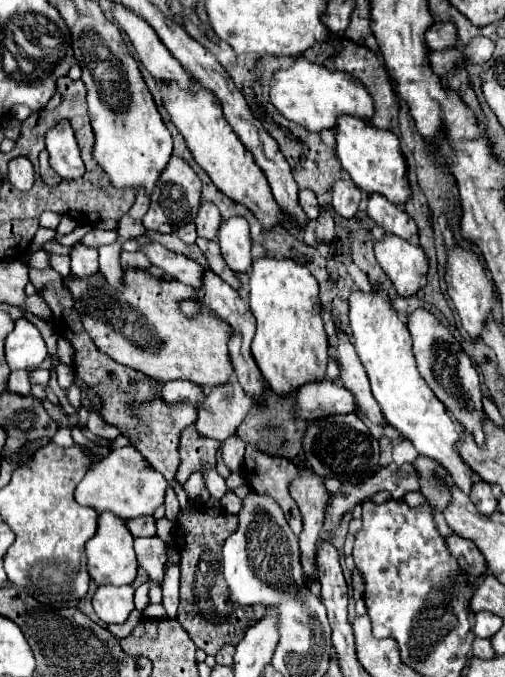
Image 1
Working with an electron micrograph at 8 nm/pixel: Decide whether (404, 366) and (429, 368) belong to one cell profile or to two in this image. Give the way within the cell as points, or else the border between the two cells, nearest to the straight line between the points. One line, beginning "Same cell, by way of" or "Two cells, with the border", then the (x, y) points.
Two cells, with the border (406, 320), (408, 330), (413, 338), (412, 352), (418, 372), (432, 389), (436, 398), (446, 407), (451, 419), (460, 428), (462, 433)

